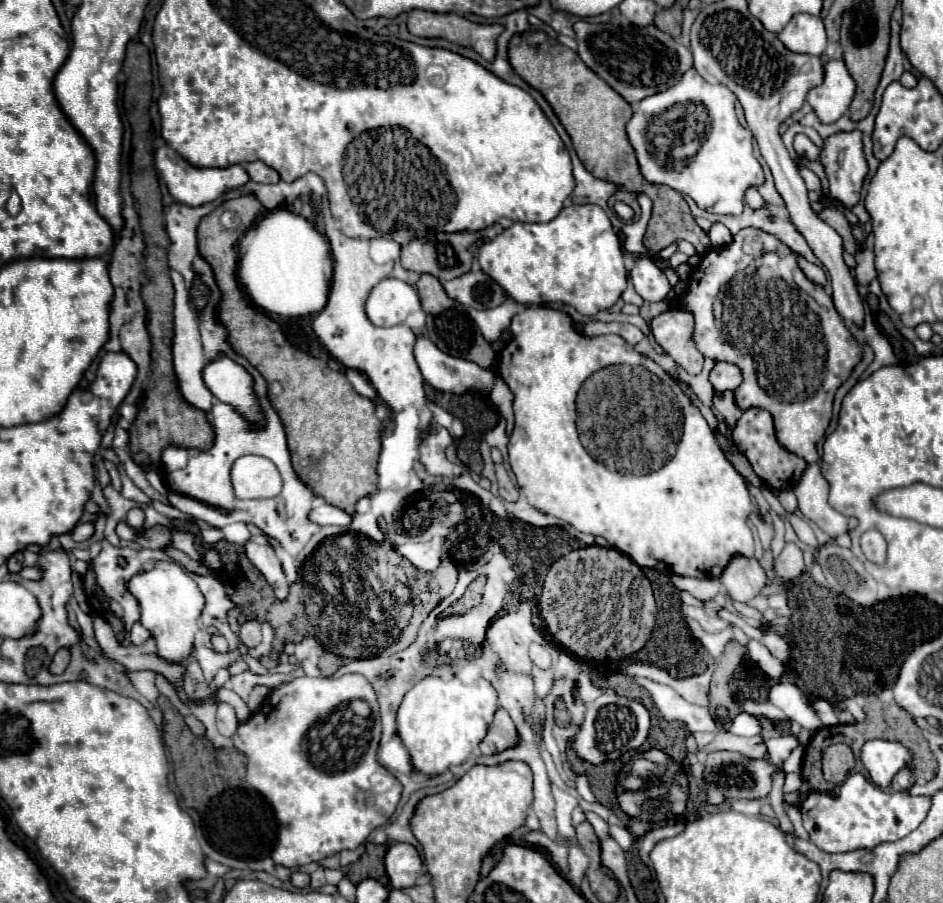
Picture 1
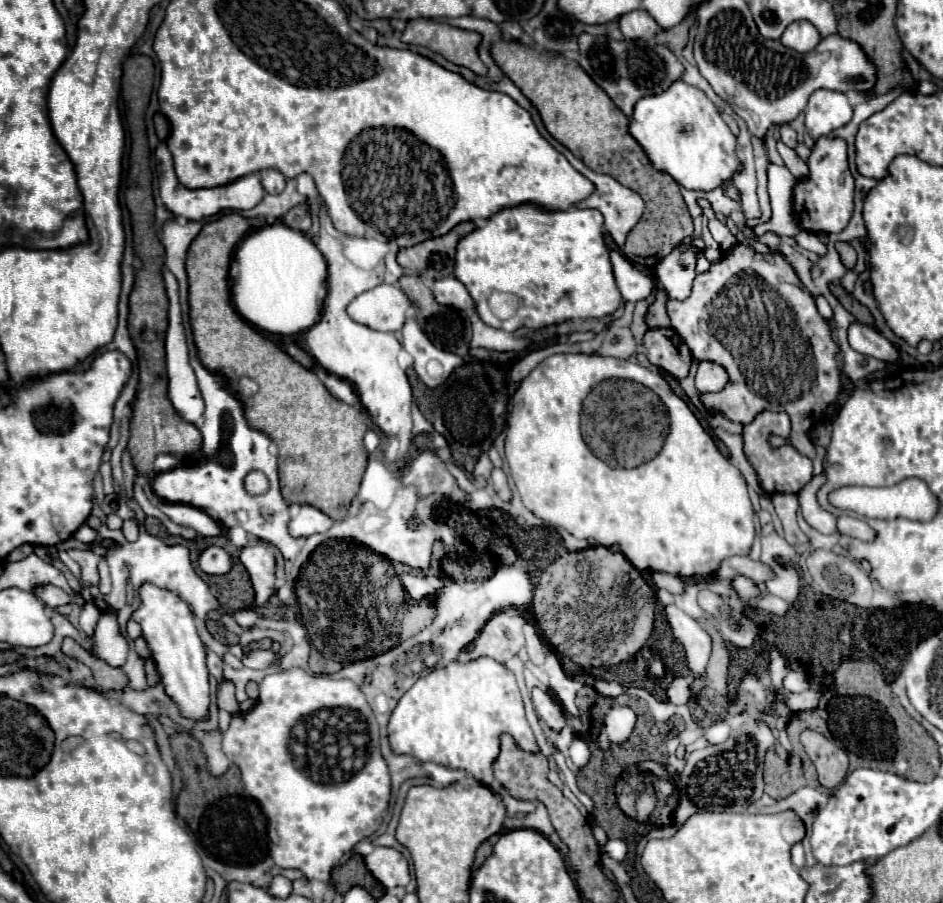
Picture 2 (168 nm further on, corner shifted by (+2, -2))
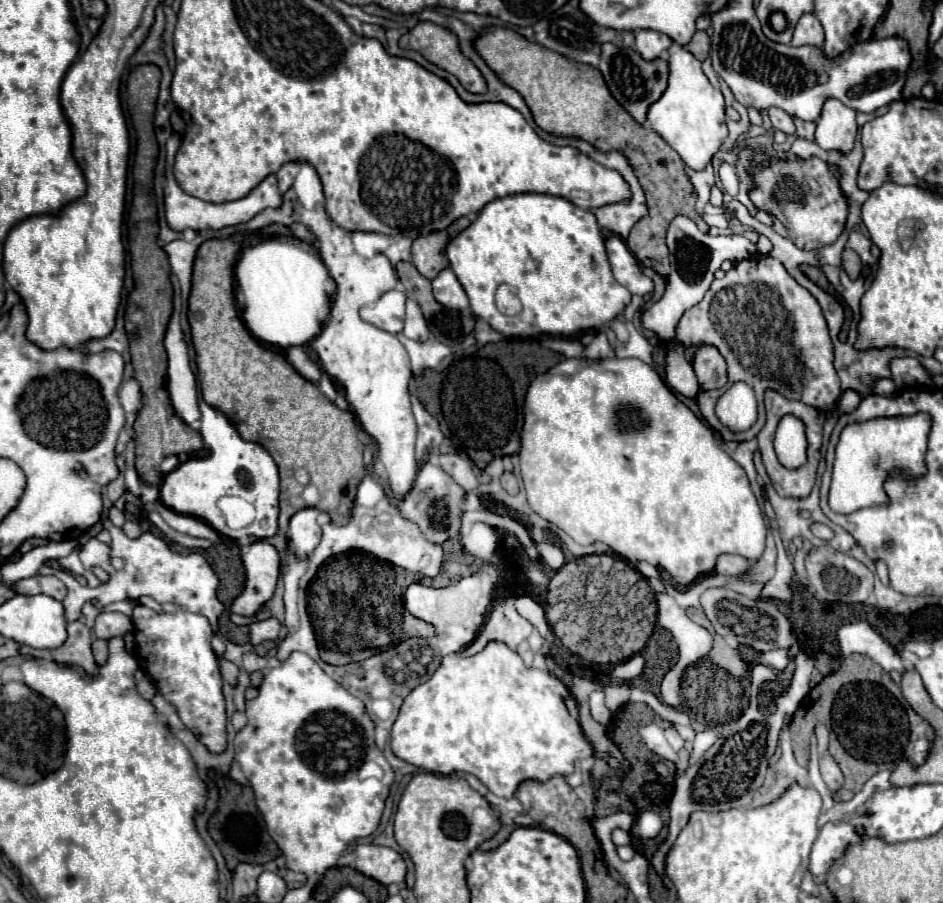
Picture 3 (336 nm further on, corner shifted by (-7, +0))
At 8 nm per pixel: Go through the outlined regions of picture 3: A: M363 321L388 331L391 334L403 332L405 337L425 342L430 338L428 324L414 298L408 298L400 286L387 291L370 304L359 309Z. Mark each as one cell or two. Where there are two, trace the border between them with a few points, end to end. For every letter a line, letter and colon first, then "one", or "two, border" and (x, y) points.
A: two, border (408, 298), (405, 301), (405, 317), (402, 331)

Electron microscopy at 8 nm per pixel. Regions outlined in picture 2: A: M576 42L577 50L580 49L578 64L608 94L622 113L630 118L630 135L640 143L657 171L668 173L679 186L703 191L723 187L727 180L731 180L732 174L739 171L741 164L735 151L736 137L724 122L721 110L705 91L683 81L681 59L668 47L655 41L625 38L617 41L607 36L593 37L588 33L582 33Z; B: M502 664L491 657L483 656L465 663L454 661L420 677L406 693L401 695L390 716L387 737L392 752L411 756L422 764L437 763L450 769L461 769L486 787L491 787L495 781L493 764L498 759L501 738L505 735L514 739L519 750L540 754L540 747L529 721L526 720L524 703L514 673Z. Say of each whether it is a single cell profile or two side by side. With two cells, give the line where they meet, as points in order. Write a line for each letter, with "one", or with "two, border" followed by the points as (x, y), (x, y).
A: two, border (681, 78), (675, 79), (662, 92), (642, 96), (634, 104), (630, 118)
B: one

